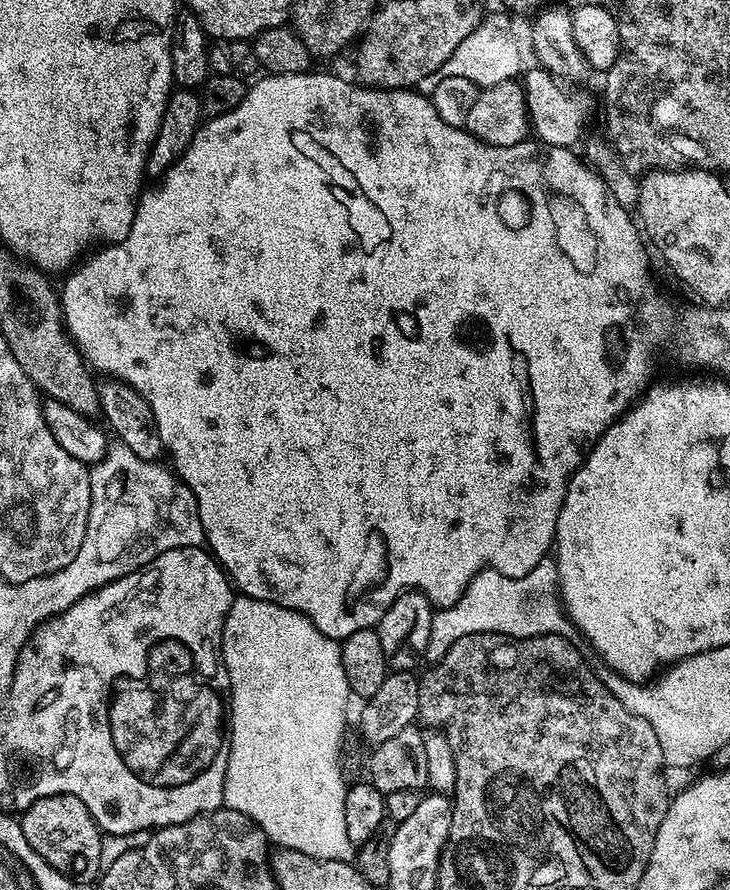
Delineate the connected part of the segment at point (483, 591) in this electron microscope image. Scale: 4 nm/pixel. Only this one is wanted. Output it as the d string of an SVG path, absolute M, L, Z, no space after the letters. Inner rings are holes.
M545 557L524 576L508 576L492 569L478 573L458 602L433 613L427 650L423 655L425 661L430 664L440 661L454 642L474 633L501 633L512 639L550 635L571 637L575 628L560 599L555 559Z

